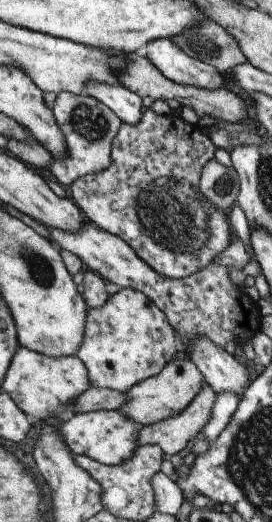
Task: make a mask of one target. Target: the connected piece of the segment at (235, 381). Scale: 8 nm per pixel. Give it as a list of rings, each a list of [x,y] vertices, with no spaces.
[[[198,335],[190,341],[190,353],[186,356],[198,367],[215,394],[233,392],[239,398],[246,393],[250,381],[248,366],[240,364],[225,349],[216,347],[208,337]]]

